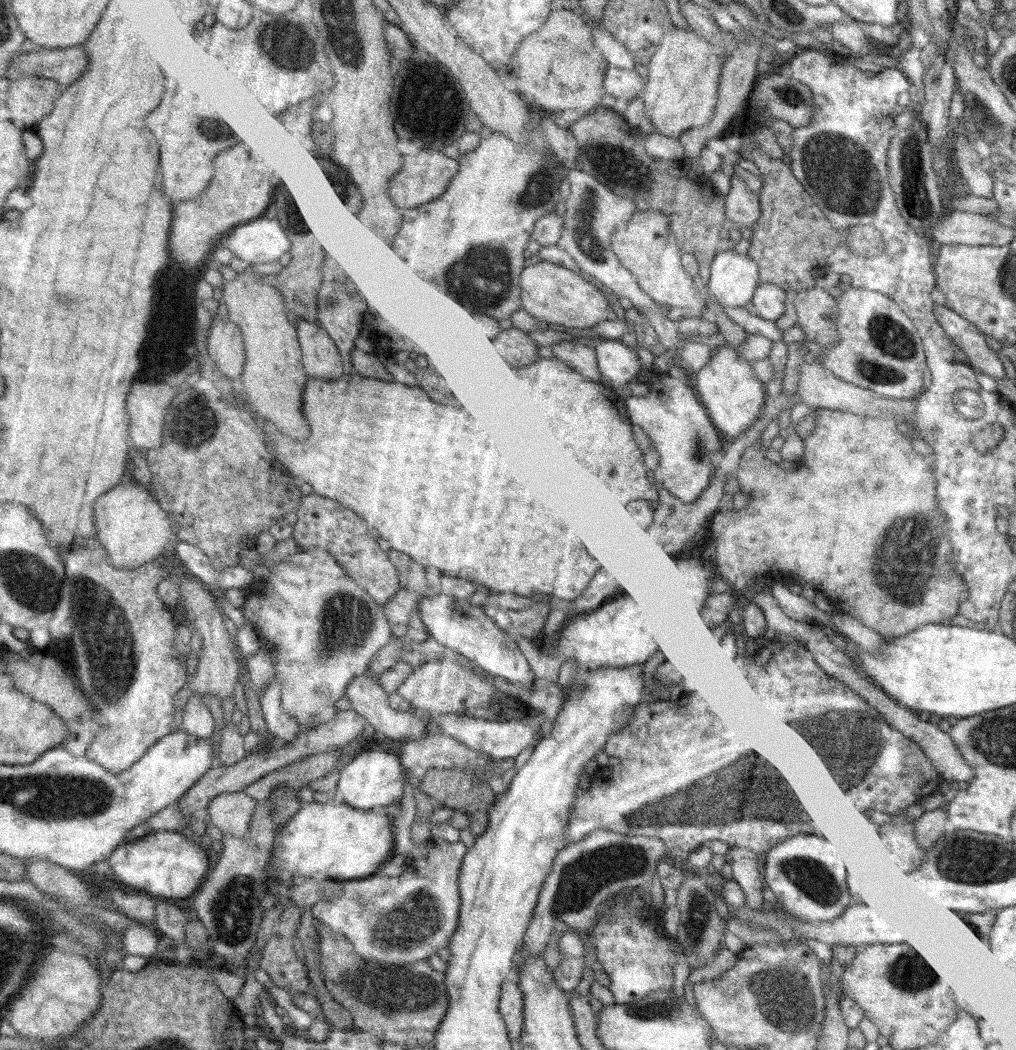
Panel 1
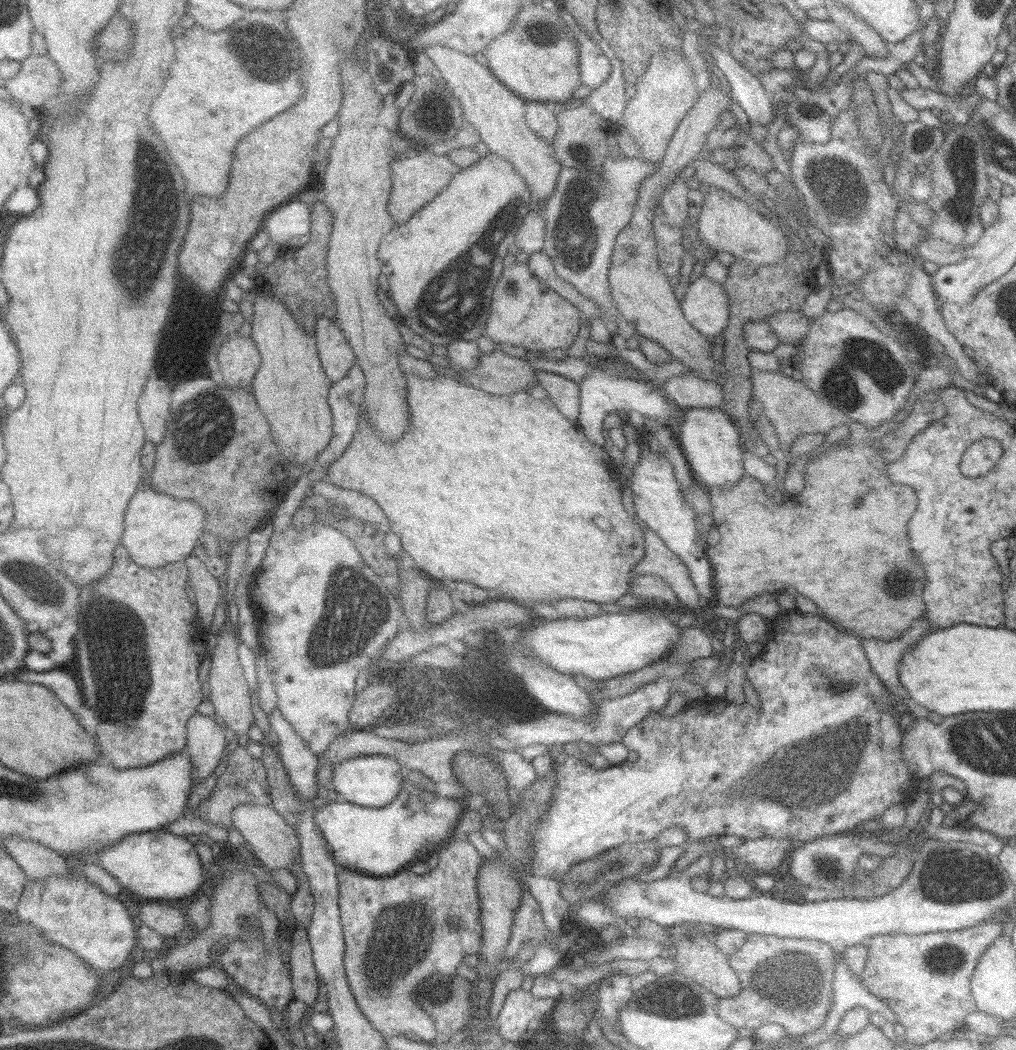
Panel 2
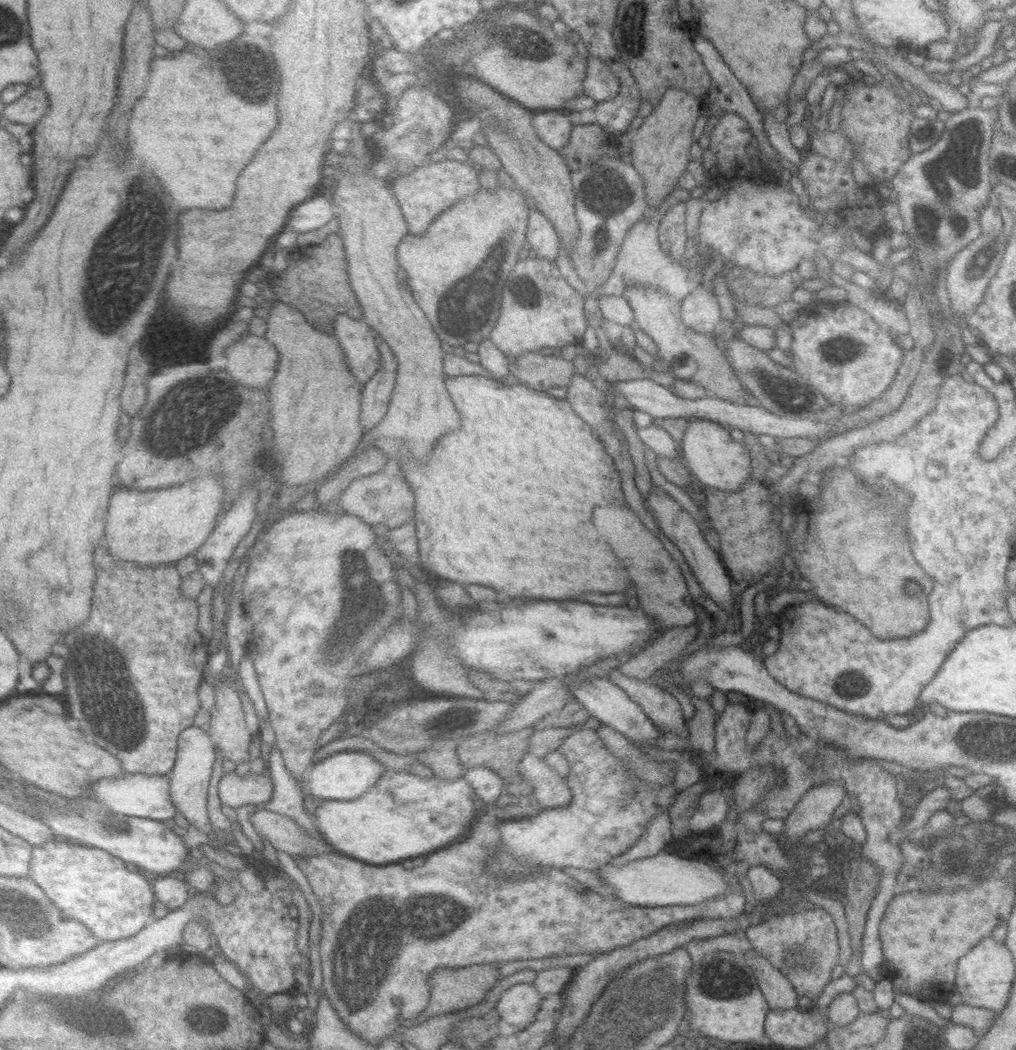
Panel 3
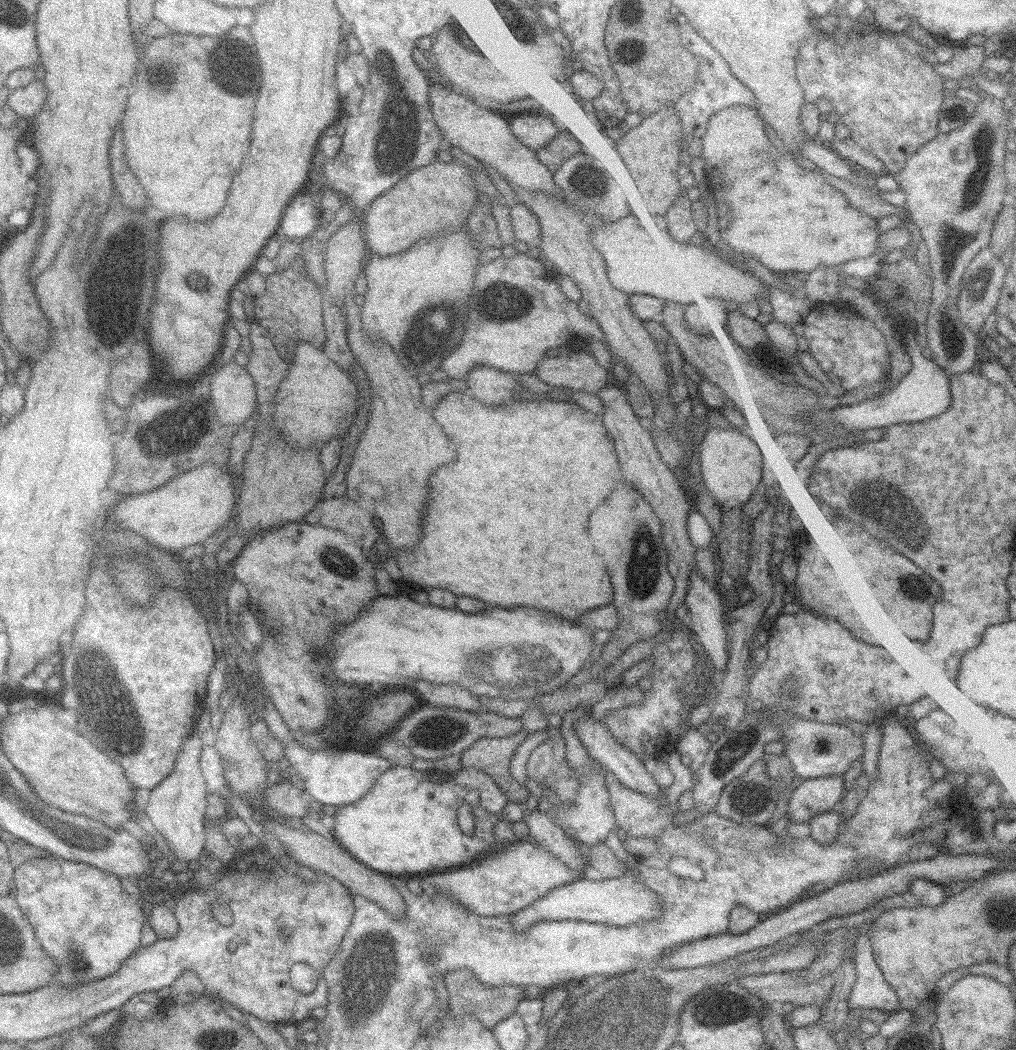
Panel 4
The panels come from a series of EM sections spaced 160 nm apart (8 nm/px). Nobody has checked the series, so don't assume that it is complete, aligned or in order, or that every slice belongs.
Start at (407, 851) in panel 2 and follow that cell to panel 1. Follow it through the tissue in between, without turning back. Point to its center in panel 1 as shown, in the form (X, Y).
(345, 844)

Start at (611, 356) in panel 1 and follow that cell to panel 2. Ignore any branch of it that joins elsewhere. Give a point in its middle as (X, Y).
(599, 393)

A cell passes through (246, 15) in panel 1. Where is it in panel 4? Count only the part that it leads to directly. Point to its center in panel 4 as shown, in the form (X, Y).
(180, 5)

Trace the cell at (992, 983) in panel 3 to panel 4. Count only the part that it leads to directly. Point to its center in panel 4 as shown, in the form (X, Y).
(977, 1021)

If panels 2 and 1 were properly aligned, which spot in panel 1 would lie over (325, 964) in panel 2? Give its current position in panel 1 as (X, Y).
(310, 963)

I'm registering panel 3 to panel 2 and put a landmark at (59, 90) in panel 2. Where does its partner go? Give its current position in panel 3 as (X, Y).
(59, 112)

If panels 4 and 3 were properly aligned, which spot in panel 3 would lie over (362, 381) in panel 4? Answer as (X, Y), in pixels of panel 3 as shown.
(398, 357)

